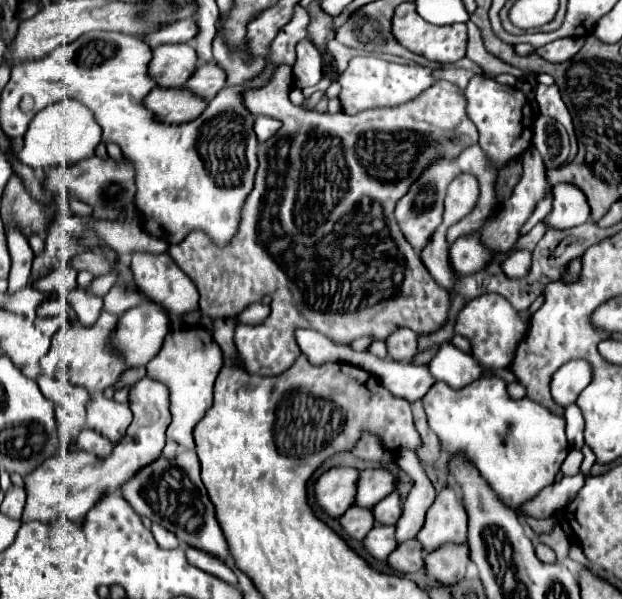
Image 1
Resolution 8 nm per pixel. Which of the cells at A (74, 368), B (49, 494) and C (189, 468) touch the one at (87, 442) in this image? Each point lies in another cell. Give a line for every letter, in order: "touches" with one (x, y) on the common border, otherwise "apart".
A: apart
B: touches (95, 454)
C: apart

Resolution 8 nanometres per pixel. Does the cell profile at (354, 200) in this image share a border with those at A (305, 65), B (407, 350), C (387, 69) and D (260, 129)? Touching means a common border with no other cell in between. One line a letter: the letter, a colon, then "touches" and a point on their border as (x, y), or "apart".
A: touches (292, 76)
B: touches (402, 326)
C: touches (388, 106)
D: touches (278, 128)

